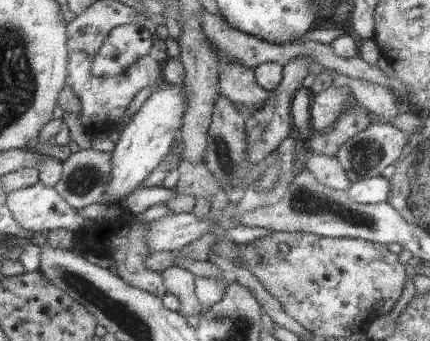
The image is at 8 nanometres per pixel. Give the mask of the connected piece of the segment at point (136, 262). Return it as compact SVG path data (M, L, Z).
M123 212L113 219L102 220L97 218L93 220L91 226L81 229L81 231L73 231L74 239L79 239L85 245L88 252L99 254L106 259L113 261L114 275L119 277L125 284L142 289L146 293L152 294L154 297L162 298L166 295L166 289L163 286L161 272L149 270L145 268L145 259L149 257L149 248L143 240L143 235L149 227L149 222L139 222L139 215Z

